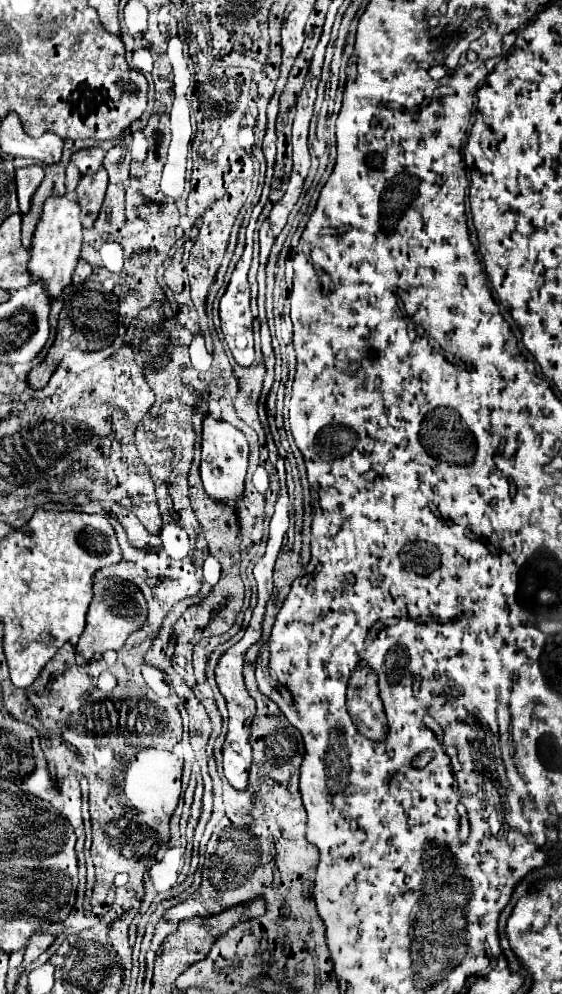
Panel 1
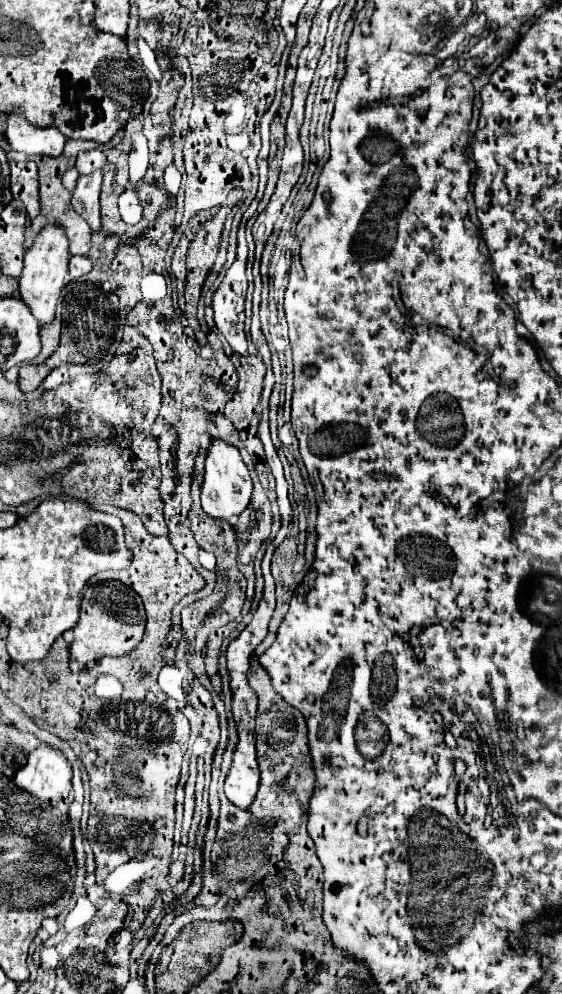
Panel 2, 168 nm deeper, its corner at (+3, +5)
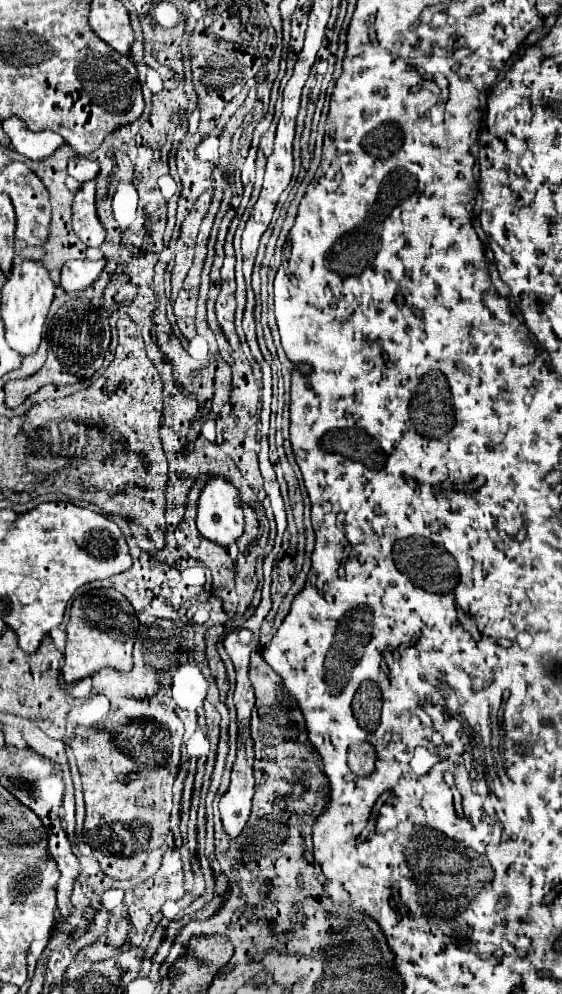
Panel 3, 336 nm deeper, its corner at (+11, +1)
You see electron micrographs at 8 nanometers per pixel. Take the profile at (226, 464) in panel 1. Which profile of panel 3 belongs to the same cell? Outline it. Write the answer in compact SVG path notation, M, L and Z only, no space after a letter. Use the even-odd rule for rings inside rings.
M209 476L197 504L197 530L221 546L231 546L243 534L239 490L225 476Z

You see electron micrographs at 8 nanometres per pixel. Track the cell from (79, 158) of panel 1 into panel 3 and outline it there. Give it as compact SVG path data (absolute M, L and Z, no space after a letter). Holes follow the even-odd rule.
M75 156L69 160L69 176L73 176L77 182L93 180L99 172L99 164L95 160L89 160L85 156Z

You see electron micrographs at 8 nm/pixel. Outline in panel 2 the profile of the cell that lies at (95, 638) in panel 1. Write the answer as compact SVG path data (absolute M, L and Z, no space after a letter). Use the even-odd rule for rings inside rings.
M117 580L87 584L83 590L81 614L73 632L75 632L75 640L71 644L71 660L69 660L69 668L73 672L81 672L89 662L99 660L103 656L131 654L141 642L145 632L143 602L133 588Z

